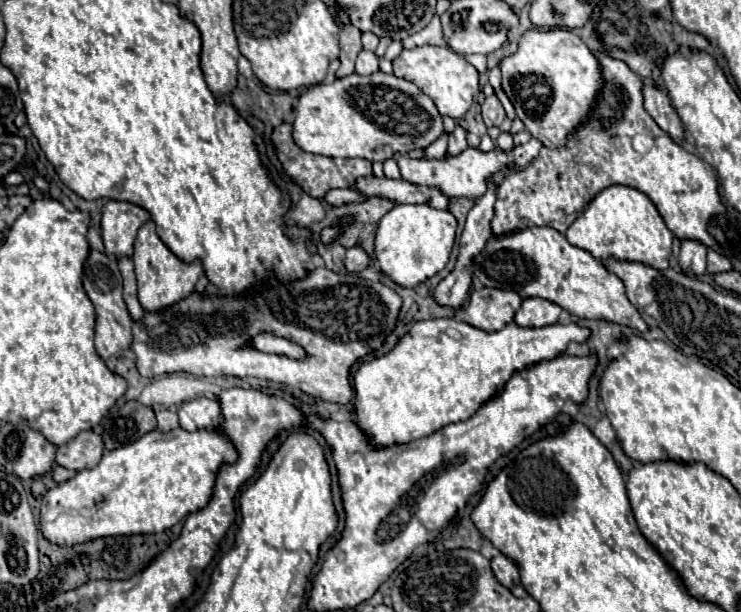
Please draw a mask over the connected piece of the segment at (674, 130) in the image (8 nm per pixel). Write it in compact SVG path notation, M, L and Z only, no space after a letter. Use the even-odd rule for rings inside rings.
M646 83L642 85L642 93L644 93L644 109L658 123L658 127L666 131L676 143L684 145L684 129L676 109L670 103L668 93L658 89L656 85L646 85Z

